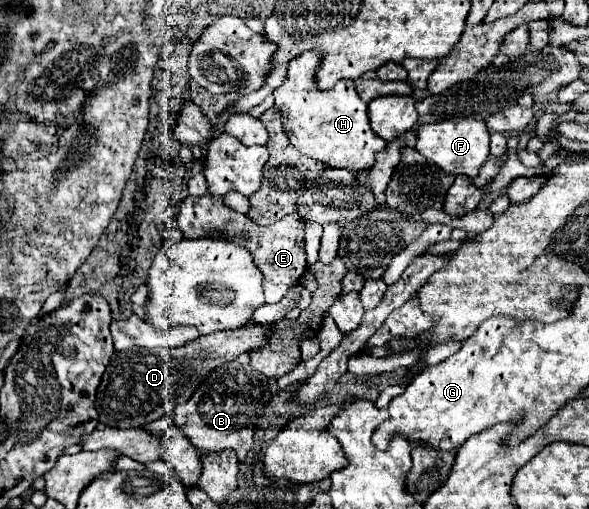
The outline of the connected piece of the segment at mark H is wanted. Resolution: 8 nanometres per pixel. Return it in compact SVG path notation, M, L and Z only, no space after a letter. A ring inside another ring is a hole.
M305 52L289 62L287 78L273 92L275 106L283 114L283 128L291 144L301 154L331 168L345 168L357 176L373 166L375 154L385 150L387 142L371 130L367 104L359 98L353 80L341 80L331 90L319 90L311 82L311 64L317 64L317 58L319 54Z

